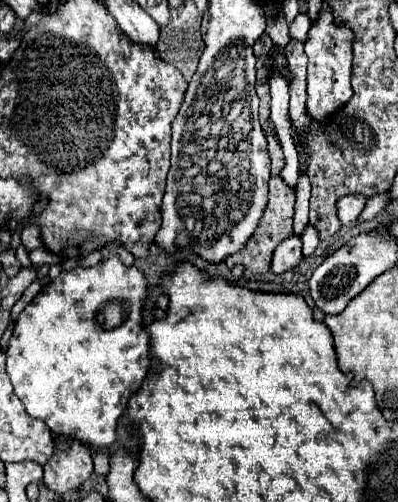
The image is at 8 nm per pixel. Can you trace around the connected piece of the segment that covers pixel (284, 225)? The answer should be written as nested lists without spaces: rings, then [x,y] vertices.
[[[278,176],[278,178],[270,178],[270,200],[268,200],[268,206],[266,206],[266,210],[264,210],[264,216],[262,216],[262,220],[260,220],[256,232],[254,232],[252,238],[246,242],[246,246],[242,246],[242,250],[238,250],[234,256],[230,254],[230,256],[226,258],[226,264],[232,268],[236,262],[240,262],[240,264],[244,264],[244,266],[246,266],[250,272],[254,272],[254,274],[266,272],[266,270],[270,268],[270,258],[272,258],[274,248],[276,248],[282,240],[286,240],[290,234],[294,234],[294,232],[292,232],[294,202],[296,202],[294,190],[290,190],[290,188],[282,182],[280,176]]]

